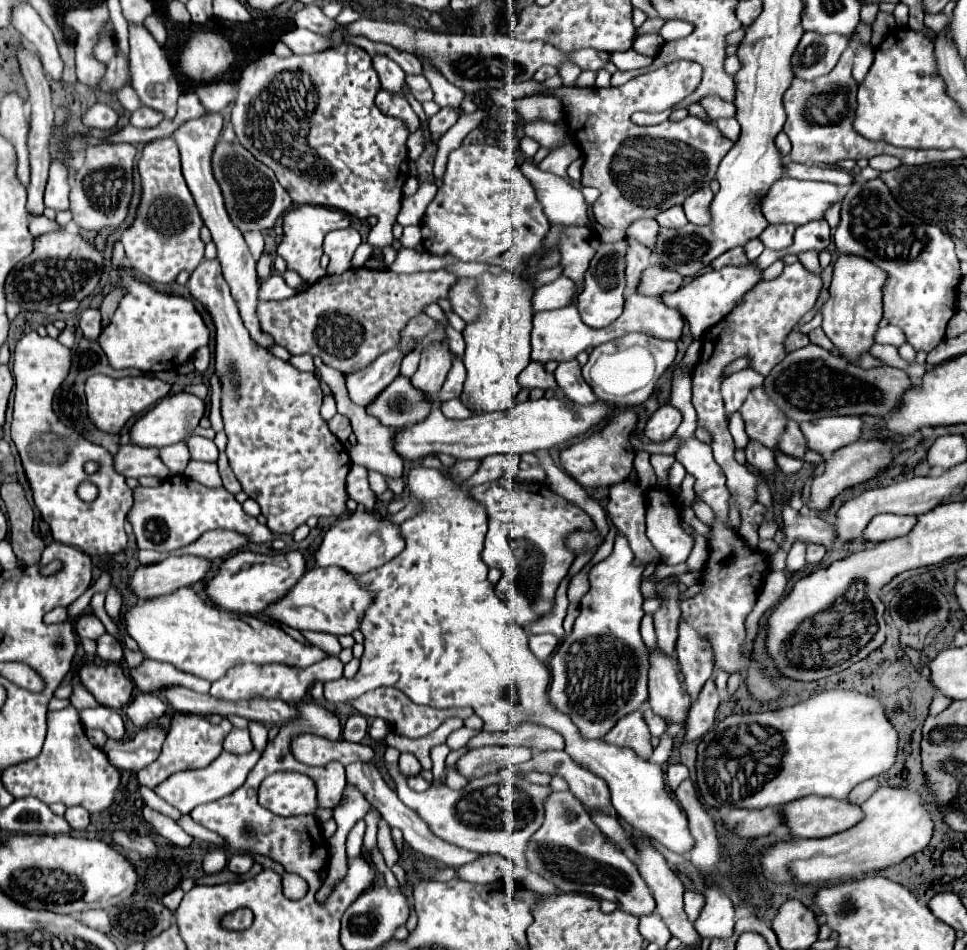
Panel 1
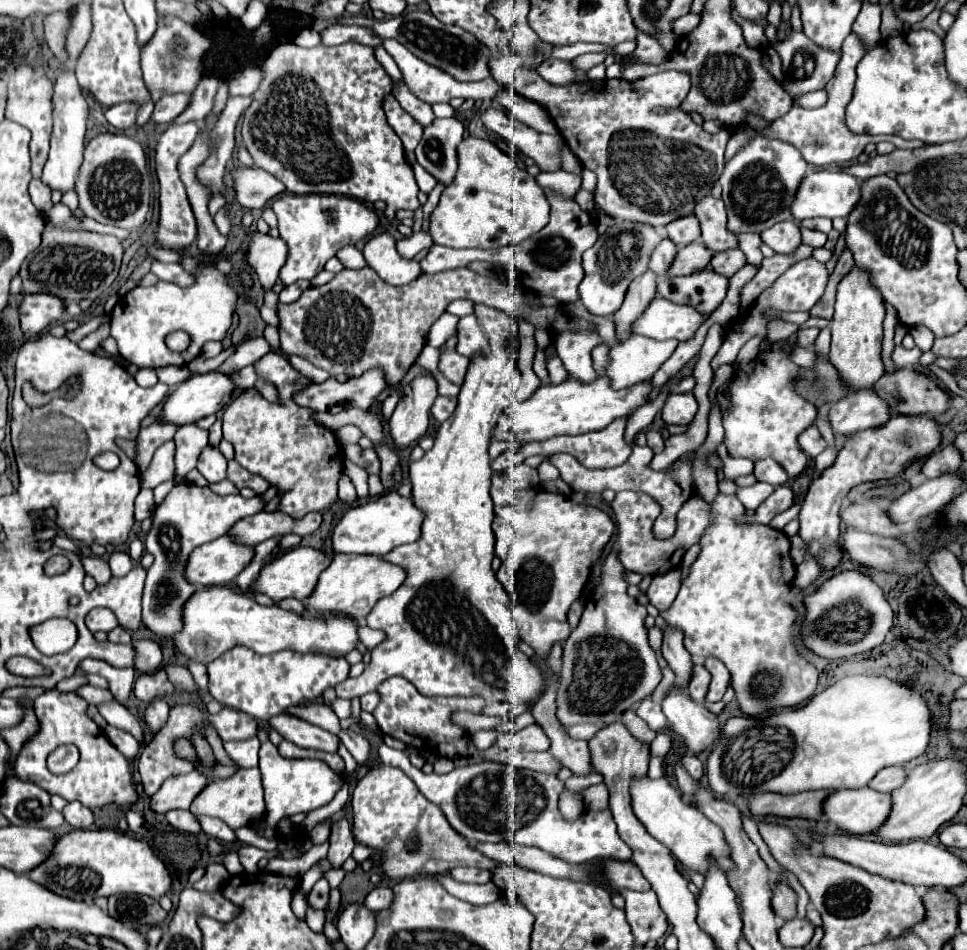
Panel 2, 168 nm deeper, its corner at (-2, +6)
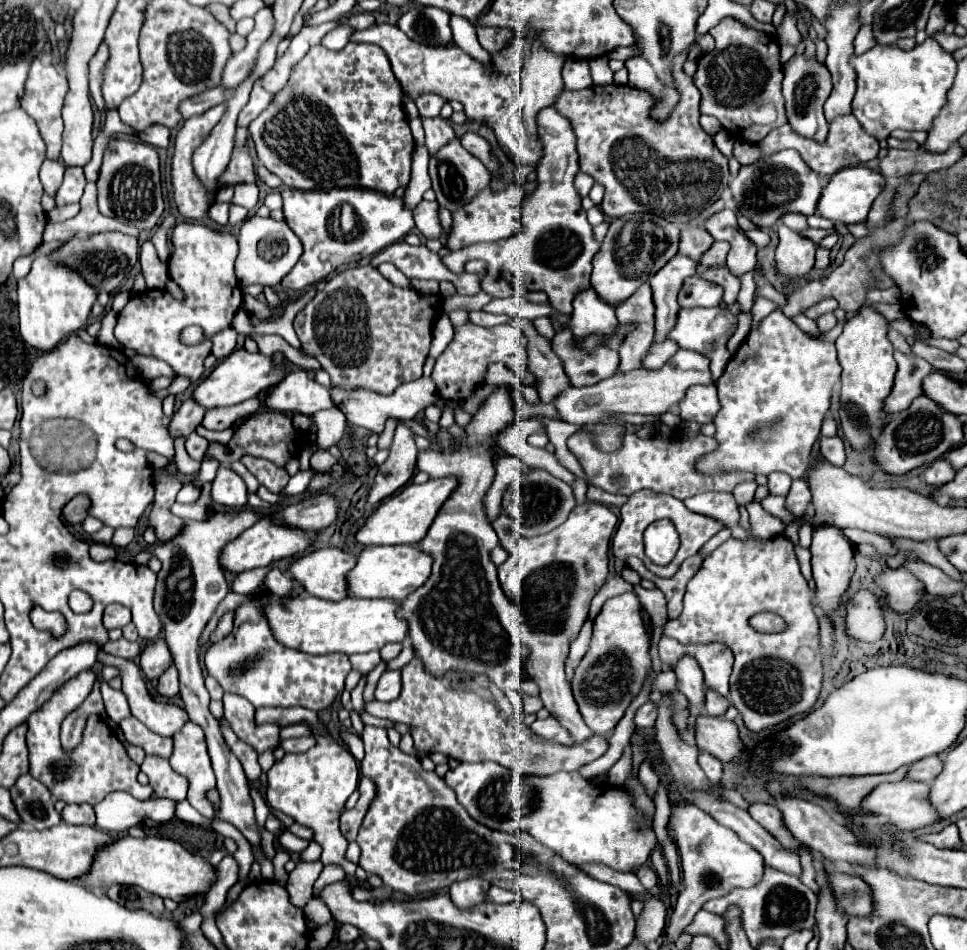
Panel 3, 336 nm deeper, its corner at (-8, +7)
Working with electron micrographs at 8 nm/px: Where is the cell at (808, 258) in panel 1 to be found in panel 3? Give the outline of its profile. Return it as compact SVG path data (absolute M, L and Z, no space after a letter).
M787 212L787 214L783 214L781 222L785 226L789 226L791 230L795 230L795 232L801 232L801 230L807 228L807 216L799 214L799 212Z

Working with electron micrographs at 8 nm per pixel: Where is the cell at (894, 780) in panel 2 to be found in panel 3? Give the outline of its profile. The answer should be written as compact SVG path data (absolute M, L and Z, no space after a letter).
M929 756L929 758L923 758L923 760L919 760L919 762L915 762L915 764L909 766L907 778L929 784L929 782L933 782L939 776L941 768L943 768L941 756Z

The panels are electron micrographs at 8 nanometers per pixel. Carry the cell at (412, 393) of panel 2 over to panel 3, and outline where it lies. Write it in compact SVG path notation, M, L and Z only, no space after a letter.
M399 424L395 430L391 454L387 462L379 466L367 502L375 506L383 498L389 498L399 488L403 488L415 474L415 460L417 460L417 446L413 442L413 432L407 426Z

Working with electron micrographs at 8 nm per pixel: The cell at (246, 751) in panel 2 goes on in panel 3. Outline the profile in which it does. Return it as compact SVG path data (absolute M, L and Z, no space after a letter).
M223 726L221 728L221 734L223 734L223 740L225 744L229 746L229 750L239 758L239 762L243 764L243 770L249 778L249 782L257 782L259 776L261 776L261 766L257 762L257 752L249 746L249 744L243 744L229 726Z

